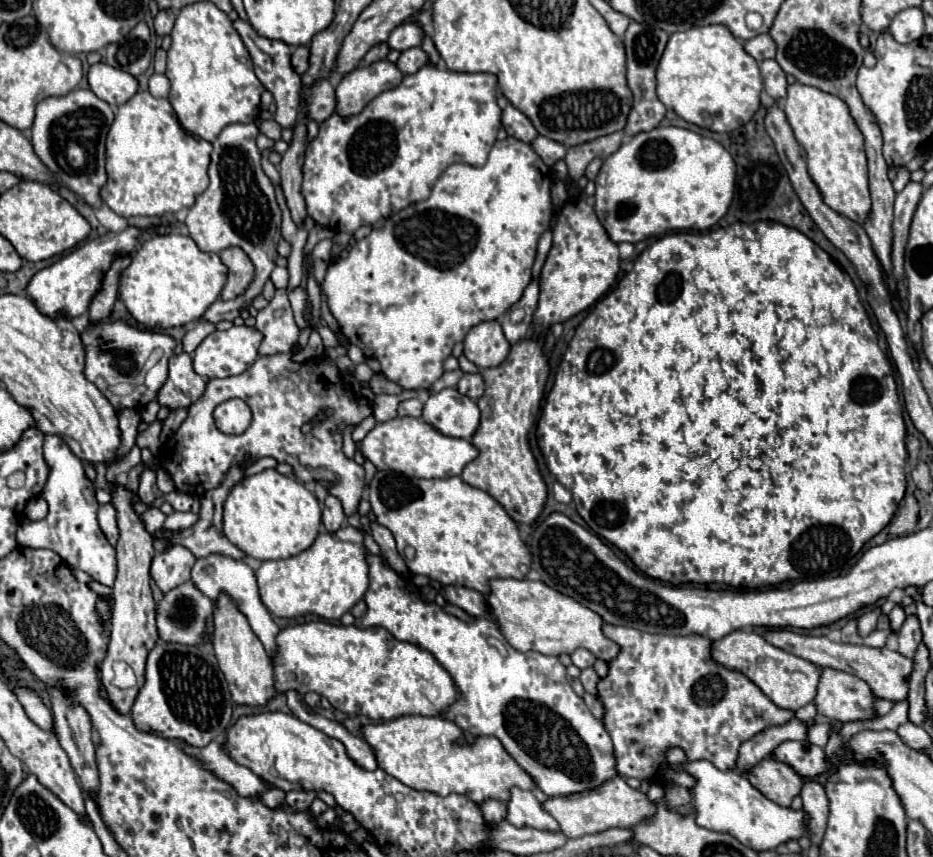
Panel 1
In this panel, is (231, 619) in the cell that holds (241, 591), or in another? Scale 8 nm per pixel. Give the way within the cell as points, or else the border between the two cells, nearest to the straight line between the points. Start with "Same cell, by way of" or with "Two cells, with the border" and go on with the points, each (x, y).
Two cells, with the border (214, 605), (217, 605), (219, 596), (227, 595), (231, 602), (233, 602), (234, 607), (237, 607), (237, 610), (245, 616), (251, 630), (255, 634)

